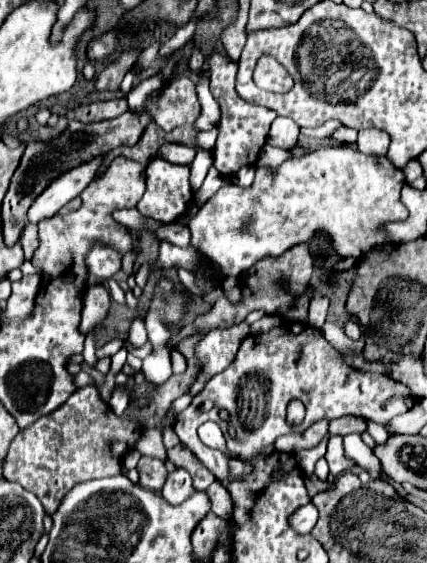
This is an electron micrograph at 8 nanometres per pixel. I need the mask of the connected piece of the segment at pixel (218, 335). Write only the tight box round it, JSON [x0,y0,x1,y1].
[190,323,250,395]

